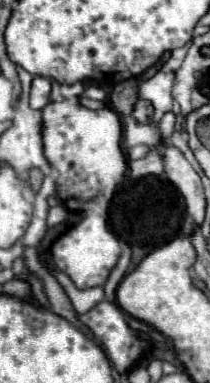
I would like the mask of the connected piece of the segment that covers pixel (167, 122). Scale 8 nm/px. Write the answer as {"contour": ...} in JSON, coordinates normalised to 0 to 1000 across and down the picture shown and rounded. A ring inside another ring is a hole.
{"contour":[[[795,292],[767,311],[752,326],[752,366],[805,376],[810,358],[829,345],[833,300],[819,292]]]}

